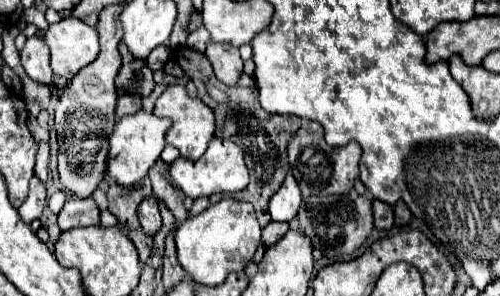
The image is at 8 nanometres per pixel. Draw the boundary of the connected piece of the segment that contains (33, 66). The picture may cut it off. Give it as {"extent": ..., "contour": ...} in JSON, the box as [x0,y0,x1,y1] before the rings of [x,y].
{"extent":[20,36,54,86],"contour":[[[32,36],[26,40],[24,50],[20,52],[20,60],[30,78],[34,78],[46,86],[50,86],[54,82],[54,74],[50,68],[50,52],[40,36]]]}

